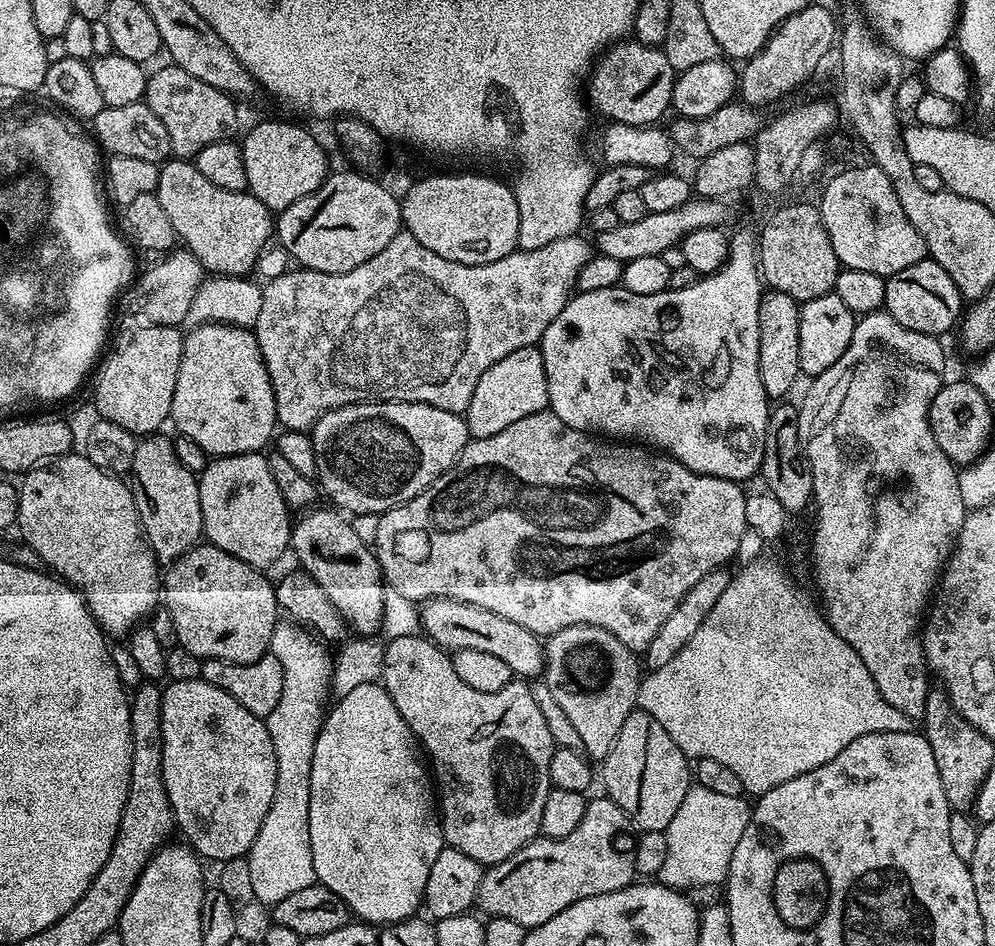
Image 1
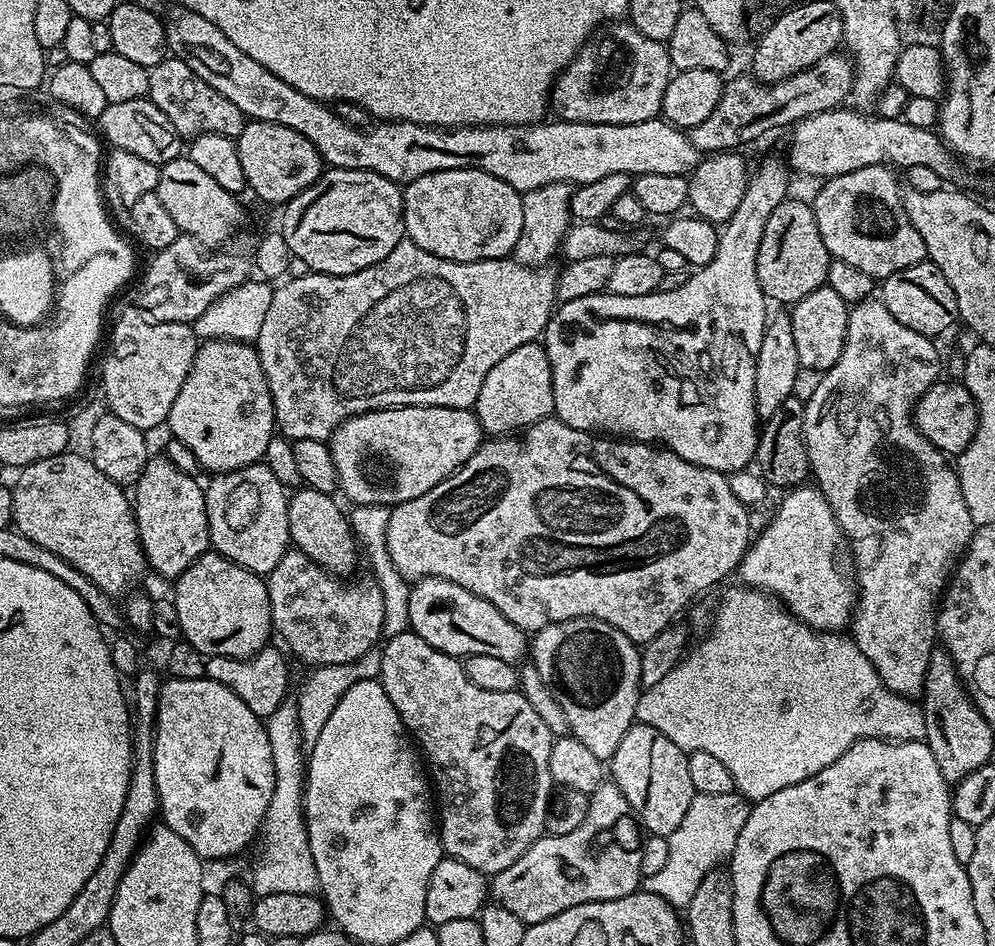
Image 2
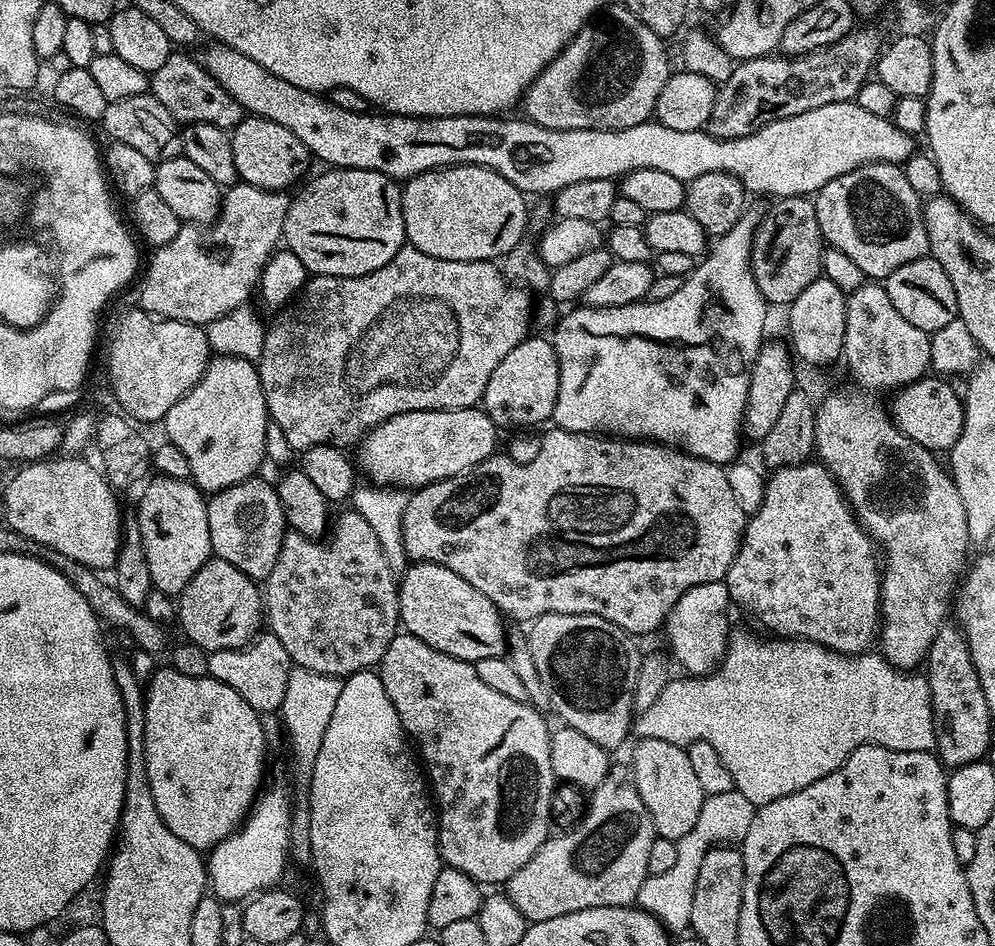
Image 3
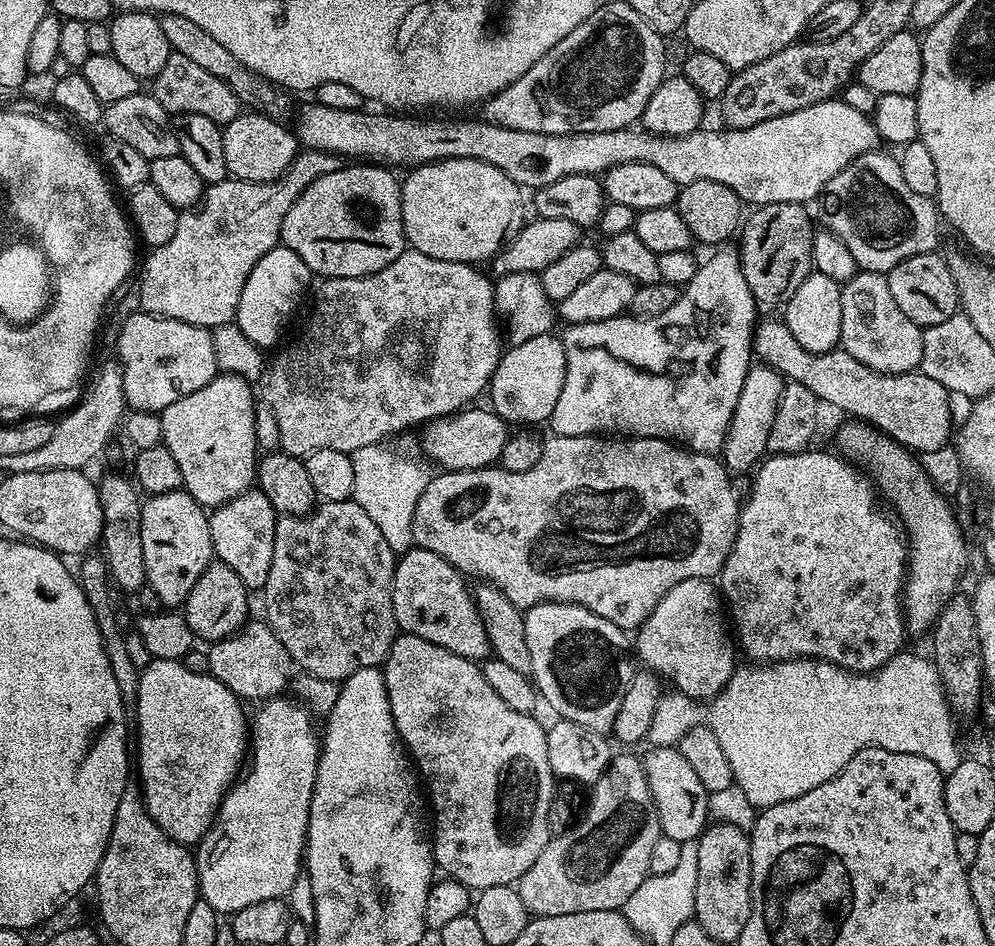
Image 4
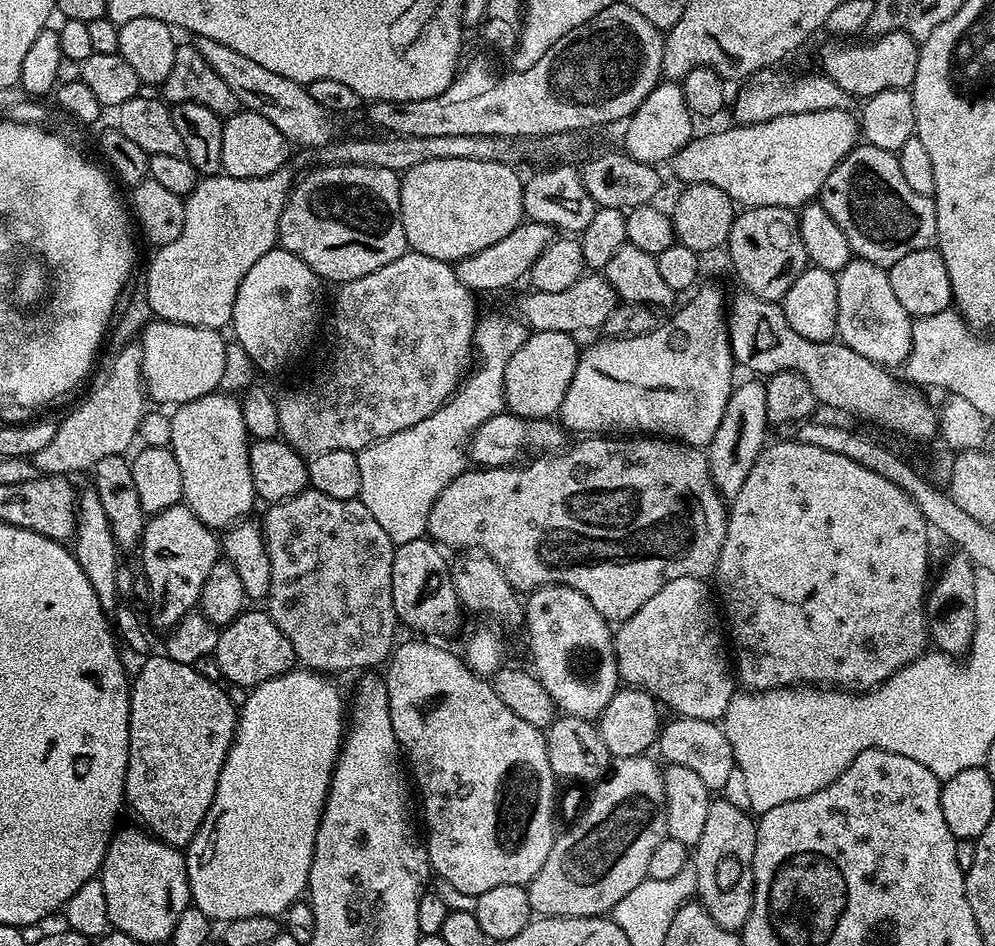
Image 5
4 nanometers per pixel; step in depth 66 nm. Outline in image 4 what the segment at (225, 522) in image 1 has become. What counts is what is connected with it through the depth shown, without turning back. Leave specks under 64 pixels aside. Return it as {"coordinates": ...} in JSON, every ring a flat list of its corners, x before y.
{"coordinates":[[258,490,238,494,221,508,211,509,210,538,215,559,230,566,249,590,263,589,266,578,270,578,270,562,274,562,274,526,277,518,276,507]]}

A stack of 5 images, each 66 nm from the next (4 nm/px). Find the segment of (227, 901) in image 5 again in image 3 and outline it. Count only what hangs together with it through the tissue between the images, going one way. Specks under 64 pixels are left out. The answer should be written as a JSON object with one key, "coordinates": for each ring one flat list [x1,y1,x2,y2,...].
{"coordinates":[[280,788,265,791,253,804,244,823,222,842,218,842,206,856,208,882,211,895,221,902,244,902,281,882,284,863,289,863,289,828,292,818,292,801,289,793]]}

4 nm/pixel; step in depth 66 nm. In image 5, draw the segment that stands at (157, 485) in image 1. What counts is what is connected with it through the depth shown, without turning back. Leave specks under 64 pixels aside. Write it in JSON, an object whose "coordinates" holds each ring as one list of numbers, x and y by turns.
{"coordinates":[[181,502,149,515,138,547,138,555,144,563,142,575,148,580,149,596,146,601,152,615,153,629,170,630,187,612,199,605,206,574,222,556,222,544,217,533]]}

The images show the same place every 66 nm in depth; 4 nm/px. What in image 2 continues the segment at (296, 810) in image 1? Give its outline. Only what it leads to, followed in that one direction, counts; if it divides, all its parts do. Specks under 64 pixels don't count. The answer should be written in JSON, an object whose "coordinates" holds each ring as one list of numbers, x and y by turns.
{"coordinates":[[285,701,265,721,271,756,274,758,275,784,270,806,262,825,264,852,250,880,257,897,272,894,316,894,320,889,318,870,310,854,307,821,304,819,304,786,307,777,306,754,298,718,297,705]]}

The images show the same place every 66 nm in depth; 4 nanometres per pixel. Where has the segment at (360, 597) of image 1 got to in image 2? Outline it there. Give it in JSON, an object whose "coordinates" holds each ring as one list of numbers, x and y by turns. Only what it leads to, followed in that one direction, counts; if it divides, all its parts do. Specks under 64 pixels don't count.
{"coordinates":[[300,486,288,498,289,541,295,551,304,552,318,566,337,578,348,578,356,568,358,541,352,535,352,525,346,512,332,501,333,497,322,490]]}

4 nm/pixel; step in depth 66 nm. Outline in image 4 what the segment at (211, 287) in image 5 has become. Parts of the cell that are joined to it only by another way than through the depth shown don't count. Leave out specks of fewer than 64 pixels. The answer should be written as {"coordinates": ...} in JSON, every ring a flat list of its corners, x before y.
{"coordinates":[[300,150,297,151,294,162,278,180,250,182,229,178,217,184,207,185,200,203,191,210,180,212,178,230,174,230,174,238,170,238,166,246,158,246,147,253,149,256,144,260,144,273,138,276,141,309,152,316,160,316,163,320,177,320,209,330,233,323,238,302,242,298,242,286,246,286,250,270,258,266,258,258,262,258,262,254,281,243,282,222,290,206,298,202,302,190,306,190,310,182,326,175,327,172,342,170,345,166,346,157,342,154]]}

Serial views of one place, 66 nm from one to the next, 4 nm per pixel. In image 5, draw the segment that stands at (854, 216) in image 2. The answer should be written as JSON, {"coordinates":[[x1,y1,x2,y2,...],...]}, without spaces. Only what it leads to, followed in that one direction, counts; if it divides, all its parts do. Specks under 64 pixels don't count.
{"coordinates":[[867,142,857,143,830,170,830,178,820,187,818,202,842,226,842,234,850,242,859,259,881,266,898,262,914,250,930,248,936,242,936,201,916,193,902,175,898,155]]}

